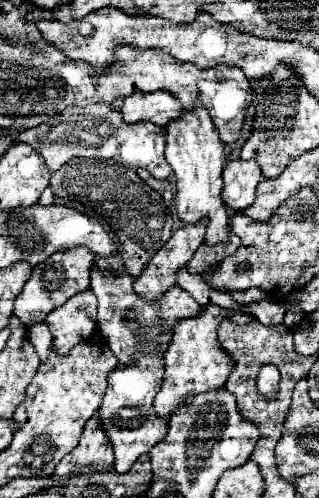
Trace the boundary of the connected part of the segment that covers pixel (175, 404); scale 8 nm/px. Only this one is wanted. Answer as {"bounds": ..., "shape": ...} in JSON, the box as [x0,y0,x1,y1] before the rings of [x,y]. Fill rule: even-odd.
{"bounds":[153,304,253,418],"shape":[[[207,304],[205,308],[201,308],[201,312],[195,318],[181,320],[175,326],[173,342],[171,342],[169,350],[165,352],[163,388],[155,396],[155,402],[153,402],[155,412],[159,416],[165,416],[165,418],[171,416],[181,406],[181,400],[185,400],[185,396],[193,396],[197,392],[209,392],[209,390],[223,388],[231,370],[235,368],[235,360],[225,352],[225,348],[219,344],[219,338],[217,338],[219,324],[225,318],[231,318],[235,324],[247,324],[253,318],[253,314],[251,312],[241,312],[241,310],[219,308],[215,304]]]}

